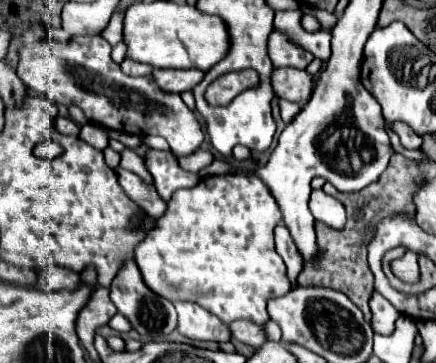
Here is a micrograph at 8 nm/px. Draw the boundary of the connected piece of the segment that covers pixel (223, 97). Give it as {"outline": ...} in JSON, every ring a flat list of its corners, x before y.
{"outline":[[253,69,228,72,219,76,207,90,205,90,205,100,213,106,221,104,227,106,235,96,244,90,259,86,259,74]]}

